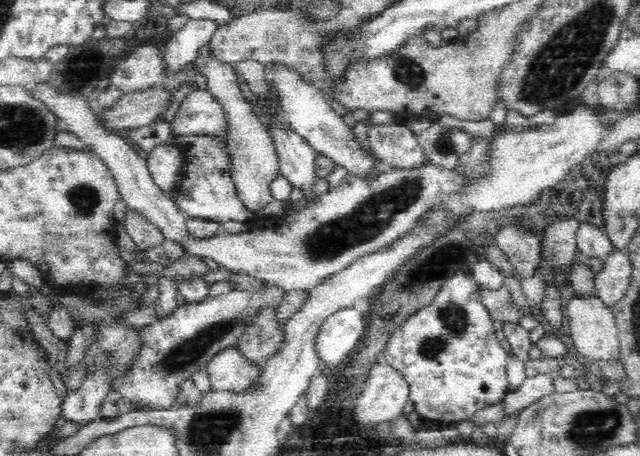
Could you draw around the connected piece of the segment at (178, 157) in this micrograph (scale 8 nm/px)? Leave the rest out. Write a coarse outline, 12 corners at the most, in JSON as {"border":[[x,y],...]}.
{"border":[[174,141],[147,158],[153,181],[175,201],[185,157]]}

